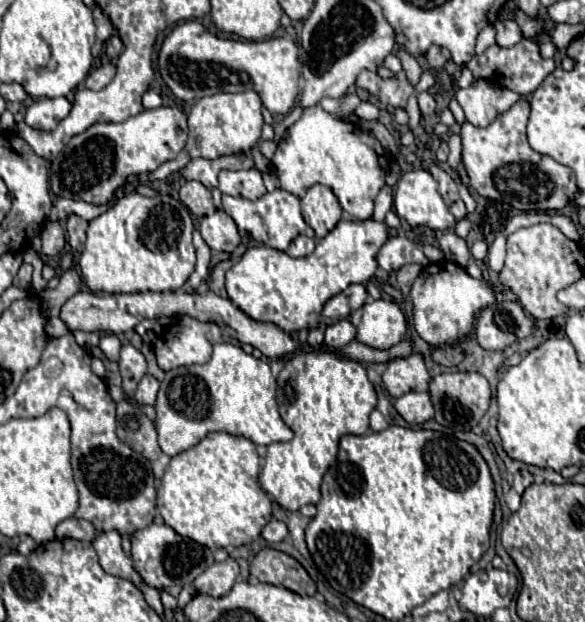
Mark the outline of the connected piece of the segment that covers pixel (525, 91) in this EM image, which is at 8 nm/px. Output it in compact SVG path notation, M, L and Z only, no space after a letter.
M522 38L522 40L520 40L516 46L512 46L512 48L500 48L498 44L494 44L494 46L490 46L484 54L474 56L466 66L472 70L474 78L484 78L484 80L494 82L494 84L500 84L500 86L504 86L504 88L508 88L508 90L514 90L514 92L518 92L520 96L528 96L528 94L532 94L532 92L540 86L540 82L542 82L548 74L552 74L552 70L554 70L554 60L544 60L544 58L540 56L538 44L536 44L534 40Z

